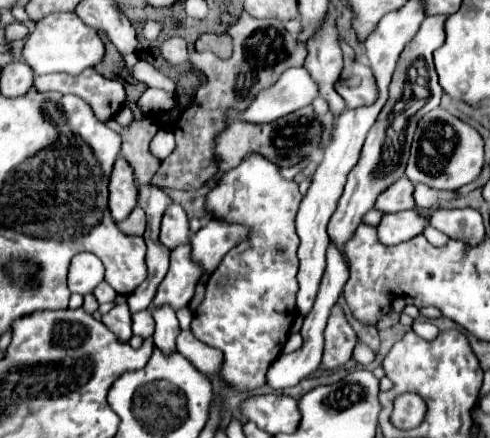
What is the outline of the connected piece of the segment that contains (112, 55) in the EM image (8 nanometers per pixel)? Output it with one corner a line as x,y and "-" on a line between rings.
98,31
98,35
100,35
100,39
102,39
104,45
106,45
106,53
104,53
102,61
100,61
94,69
96,69
100,75
104,75
104,77
110,77
110,79
128,83
130,79
128,79
128,73
126,73
126,69
124,69
124,61
122,61
122,57
120,57
120,53
118,53
116,47
106,39
106,33

